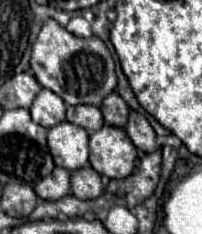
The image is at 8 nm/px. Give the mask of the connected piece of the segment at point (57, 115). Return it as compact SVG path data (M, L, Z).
M42 89L30 107L30 115L34 123L50 129L66 119L66 107L68 105L54 91Z

